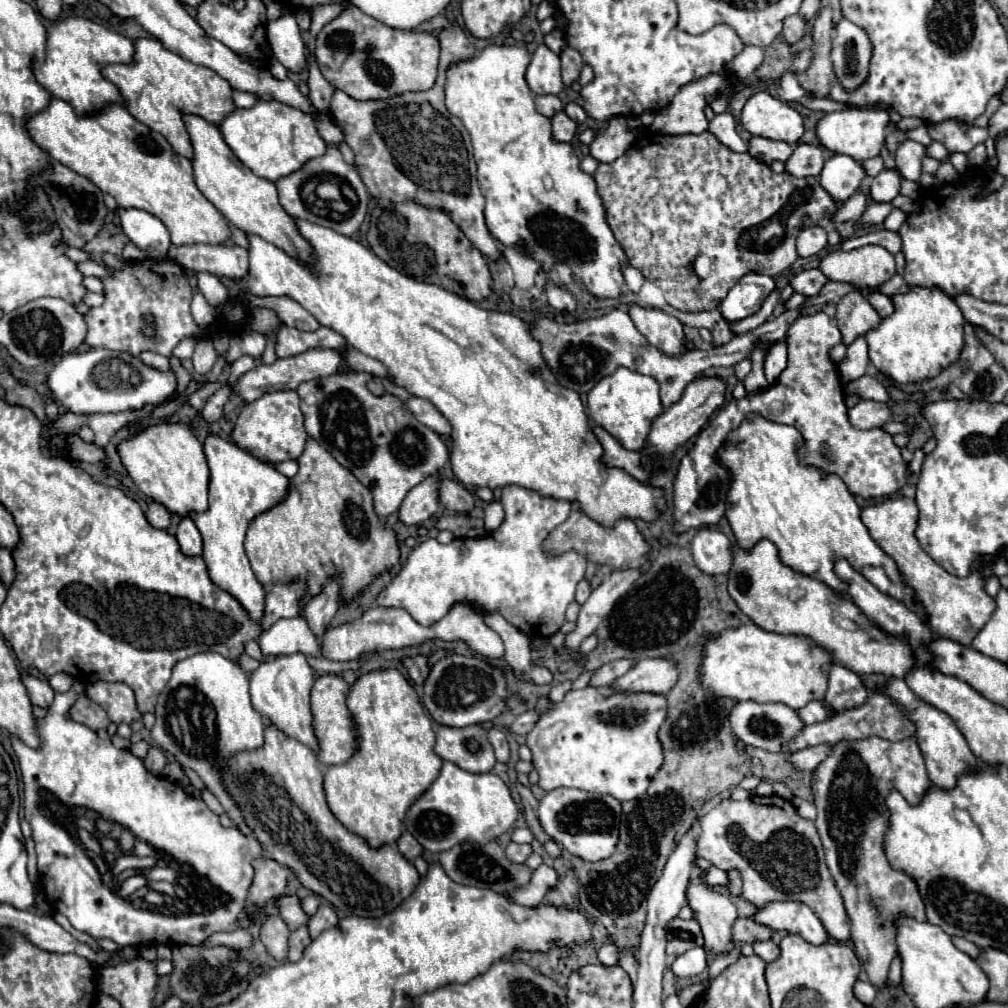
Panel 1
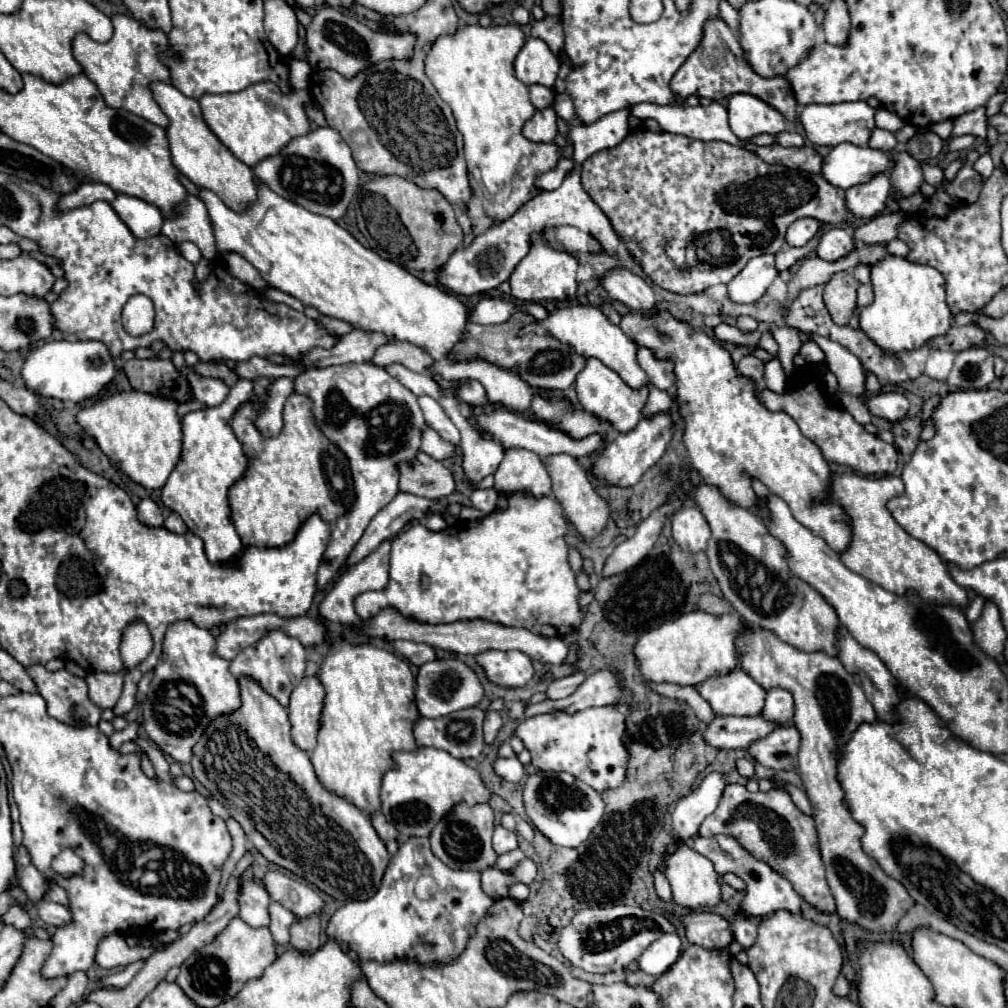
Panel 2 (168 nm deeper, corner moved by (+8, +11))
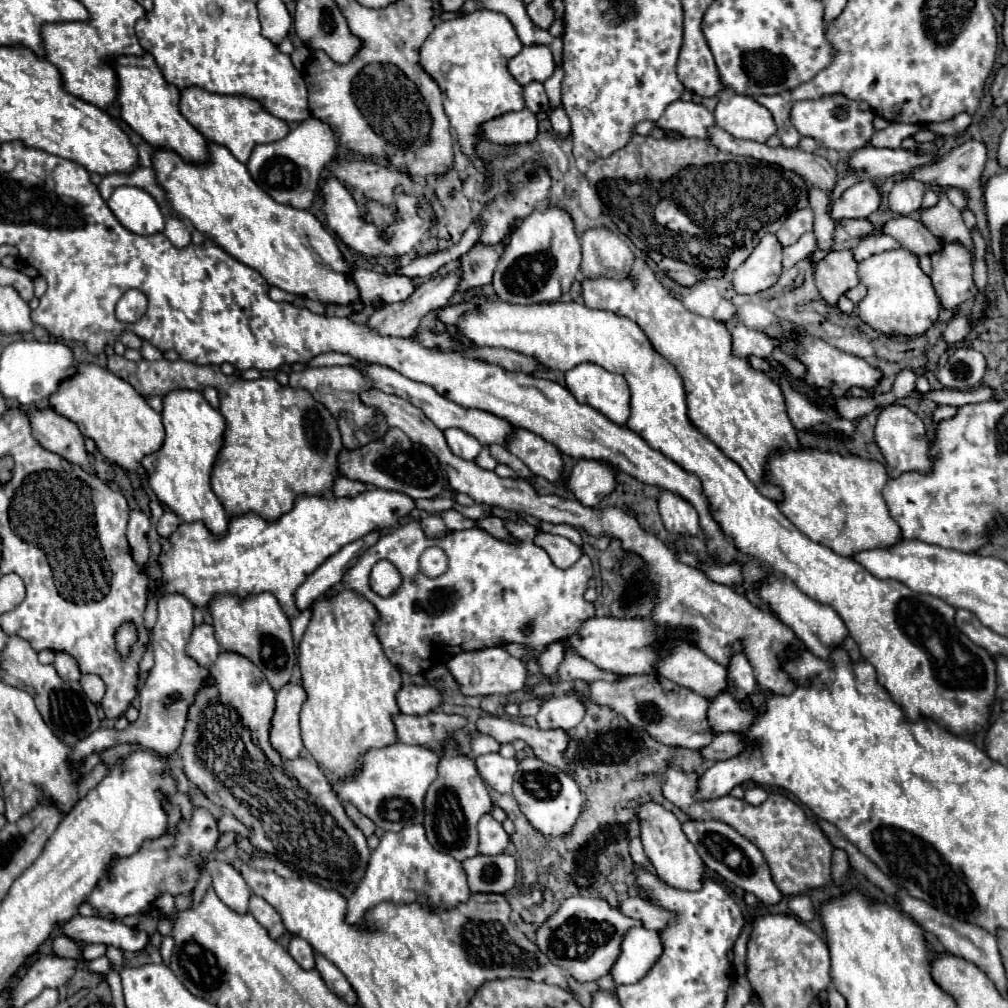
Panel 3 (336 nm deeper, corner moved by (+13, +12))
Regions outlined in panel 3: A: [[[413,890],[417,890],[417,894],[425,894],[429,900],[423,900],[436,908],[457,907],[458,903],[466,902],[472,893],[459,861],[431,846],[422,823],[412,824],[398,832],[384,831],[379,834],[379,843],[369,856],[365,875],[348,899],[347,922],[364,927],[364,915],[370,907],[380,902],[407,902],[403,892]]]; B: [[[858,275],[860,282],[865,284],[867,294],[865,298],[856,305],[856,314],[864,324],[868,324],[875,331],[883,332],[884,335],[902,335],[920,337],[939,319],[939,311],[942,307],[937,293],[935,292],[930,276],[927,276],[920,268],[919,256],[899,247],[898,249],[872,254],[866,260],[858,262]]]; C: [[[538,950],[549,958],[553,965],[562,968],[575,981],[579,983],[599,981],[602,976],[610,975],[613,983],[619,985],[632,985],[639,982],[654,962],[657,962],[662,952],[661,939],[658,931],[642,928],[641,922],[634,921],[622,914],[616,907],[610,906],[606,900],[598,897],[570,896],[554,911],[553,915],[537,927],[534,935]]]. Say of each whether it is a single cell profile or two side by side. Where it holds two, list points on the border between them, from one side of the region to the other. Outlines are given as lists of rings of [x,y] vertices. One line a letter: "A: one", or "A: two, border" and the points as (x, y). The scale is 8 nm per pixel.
A: one
B: one
C: two, border (641, 927), (631, 926), (621, 936), (620, 951), (610, 968), (610, 974)

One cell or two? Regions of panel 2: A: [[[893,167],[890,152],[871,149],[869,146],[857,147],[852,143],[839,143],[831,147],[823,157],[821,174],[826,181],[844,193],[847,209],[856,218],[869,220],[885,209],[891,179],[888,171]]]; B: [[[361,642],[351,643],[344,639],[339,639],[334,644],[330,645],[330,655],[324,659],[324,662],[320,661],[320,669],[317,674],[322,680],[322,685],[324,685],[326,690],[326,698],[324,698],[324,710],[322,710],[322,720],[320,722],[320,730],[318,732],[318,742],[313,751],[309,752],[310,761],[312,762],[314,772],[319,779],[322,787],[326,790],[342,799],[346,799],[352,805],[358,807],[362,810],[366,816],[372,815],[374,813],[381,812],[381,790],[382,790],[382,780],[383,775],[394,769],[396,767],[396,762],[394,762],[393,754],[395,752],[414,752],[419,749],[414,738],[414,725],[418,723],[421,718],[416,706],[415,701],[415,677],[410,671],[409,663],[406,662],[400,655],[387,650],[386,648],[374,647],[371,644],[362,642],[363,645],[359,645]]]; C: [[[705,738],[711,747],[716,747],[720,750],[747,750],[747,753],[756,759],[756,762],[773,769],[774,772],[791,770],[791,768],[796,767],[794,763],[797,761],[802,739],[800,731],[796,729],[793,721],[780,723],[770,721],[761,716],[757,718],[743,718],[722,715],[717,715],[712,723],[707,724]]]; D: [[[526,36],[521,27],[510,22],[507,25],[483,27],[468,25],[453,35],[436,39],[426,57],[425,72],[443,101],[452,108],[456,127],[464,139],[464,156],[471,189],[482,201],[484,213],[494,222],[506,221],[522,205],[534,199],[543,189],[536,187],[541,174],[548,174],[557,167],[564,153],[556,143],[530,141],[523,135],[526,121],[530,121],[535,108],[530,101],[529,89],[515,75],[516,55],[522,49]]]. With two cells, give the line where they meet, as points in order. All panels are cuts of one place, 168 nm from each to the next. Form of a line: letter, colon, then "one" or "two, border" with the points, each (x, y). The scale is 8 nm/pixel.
A: two, border (887, 172), (877, 172), (867, 181), (853, 184), (842, 191)
B: one
C: two, border (794, 727), (781, 726), (763, 738), (754, 741), (746, 749)
D: one

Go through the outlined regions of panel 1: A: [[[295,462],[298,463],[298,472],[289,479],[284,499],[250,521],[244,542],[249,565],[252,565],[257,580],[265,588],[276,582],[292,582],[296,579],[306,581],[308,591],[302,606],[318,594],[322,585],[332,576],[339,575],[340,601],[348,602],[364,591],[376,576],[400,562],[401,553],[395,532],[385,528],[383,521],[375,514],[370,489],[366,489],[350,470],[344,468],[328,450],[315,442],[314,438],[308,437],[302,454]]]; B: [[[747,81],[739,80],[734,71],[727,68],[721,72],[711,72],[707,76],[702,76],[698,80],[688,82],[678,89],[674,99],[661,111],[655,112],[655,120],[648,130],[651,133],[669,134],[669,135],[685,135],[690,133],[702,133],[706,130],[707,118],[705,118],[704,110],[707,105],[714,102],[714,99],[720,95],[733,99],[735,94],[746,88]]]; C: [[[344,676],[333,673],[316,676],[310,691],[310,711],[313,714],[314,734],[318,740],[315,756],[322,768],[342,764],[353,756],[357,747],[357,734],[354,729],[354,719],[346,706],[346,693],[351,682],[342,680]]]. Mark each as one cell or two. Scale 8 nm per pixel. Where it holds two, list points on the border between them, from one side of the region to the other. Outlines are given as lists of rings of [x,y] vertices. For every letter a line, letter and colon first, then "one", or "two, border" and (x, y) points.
A: one
B: one
C: one

